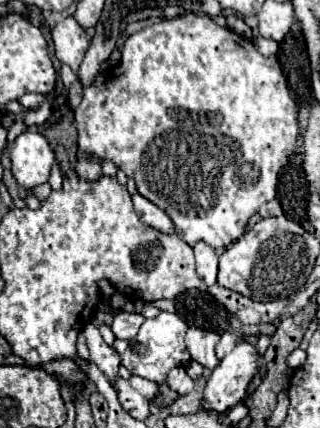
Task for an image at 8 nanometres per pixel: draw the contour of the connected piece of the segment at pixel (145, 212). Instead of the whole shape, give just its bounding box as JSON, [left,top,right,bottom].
[132,192,174,234]

